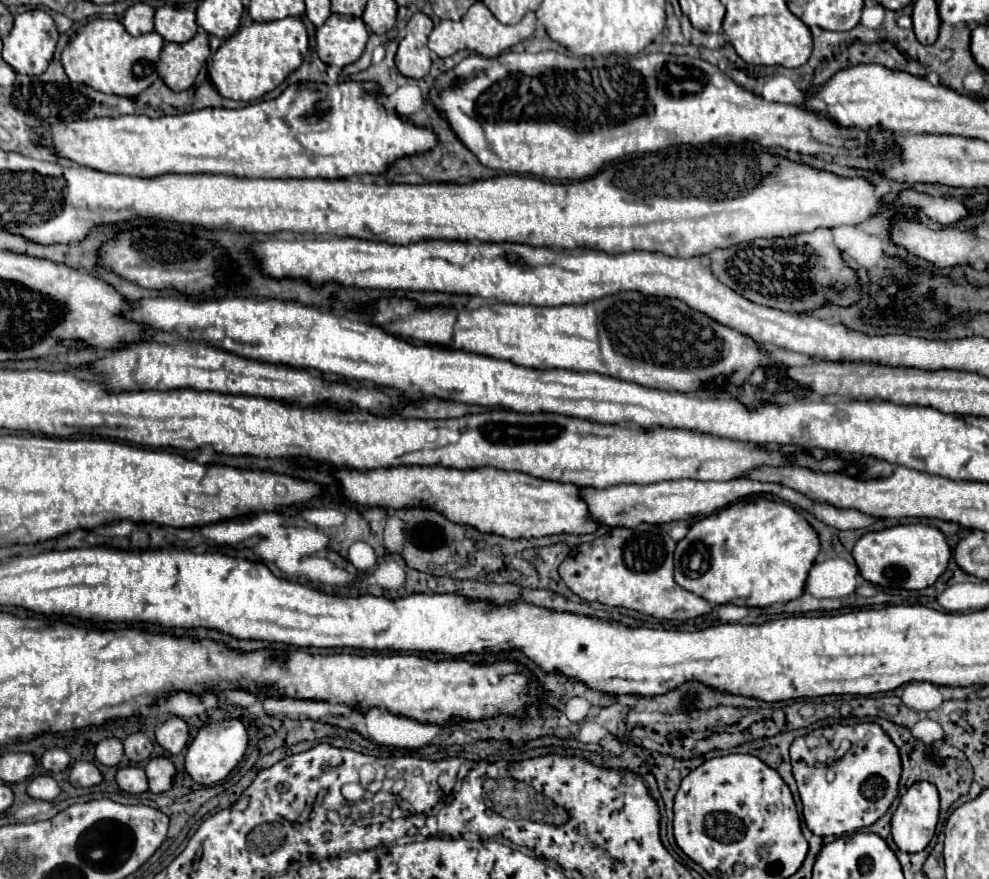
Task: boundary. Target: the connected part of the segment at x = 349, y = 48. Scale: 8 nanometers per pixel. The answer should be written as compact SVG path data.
M333 13L325 25L317 29L317 53L327 65L345 67L357 61L365 49L369 31L359 17Z

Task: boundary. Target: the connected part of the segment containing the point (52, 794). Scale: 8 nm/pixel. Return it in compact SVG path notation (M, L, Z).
M39 775L35 777L29 787L27 787L27 795L33 799L45 799L45 801L53 801L59 795L59 785L55 783L53 777L49 775Z

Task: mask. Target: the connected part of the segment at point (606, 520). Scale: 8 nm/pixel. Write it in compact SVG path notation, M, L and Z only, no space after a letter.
M677 479L677 481L659 481L659 483L651 483L651 485L625 485L623 483L623 485L613 485L607 489L581 487L581 499L587 503L587 513L597 525L627 527L627 529L633 529L639 523L661 525L661 523L671 523L671 521L679 521L679 519L699 521L707 515L715 513L717 509L723 509L743 497L761 495L761 493L775 493L775 495L783 497L785 501L811 511L813 515L817 515L817 519L821 519L823 523L837 527L837 529L861 529L861 527L869 527L871 523L875 523L873 517L867 517L859 511L853 511L853 509L841 511L841 509L835 509L829 505L813 503L789 487L781 487L775 483L759 483L759 481L749 481L749 479L731 479L731 481L723 481L723 483Z

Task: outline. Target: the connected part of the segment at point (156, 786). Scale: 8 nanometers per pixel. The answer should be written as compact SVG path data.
M155 757L147 763L145 773L147 773L147 779L149 779L149 791L163 793L163 791L171 789L175 765L165 757Z

